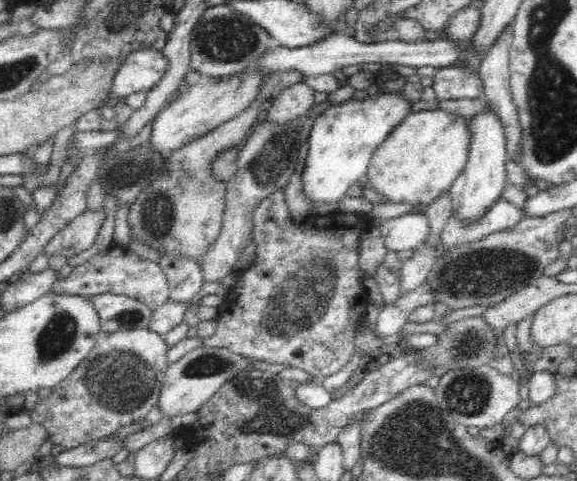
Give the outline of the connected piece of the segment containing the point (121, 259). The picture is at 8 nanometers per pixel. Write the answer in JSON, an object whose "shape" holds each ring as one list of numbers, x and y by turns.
{"shape":[[115,243,79,265,79,267,73,268,71,274,67,275,65,279,54,283,49,293,54,295,67,293,78,297,113,293,114,295,123,295,143,302,145,306,149,306,153,311,169,300,170,297,168,282,159,263,143,261,131,250,125,251]]}

